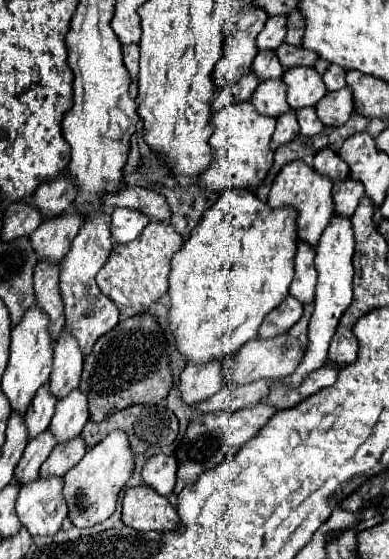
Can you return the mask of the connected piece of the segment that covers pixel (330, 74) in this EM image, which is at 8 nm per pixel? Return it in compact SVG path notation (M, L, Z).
M331 64L327 68L327 72L323 74L323 82L325 82L325 86L327 86L329 92L339 90L339 88L345 88L347 86L345 84L345 68L337 68L335 64Z

